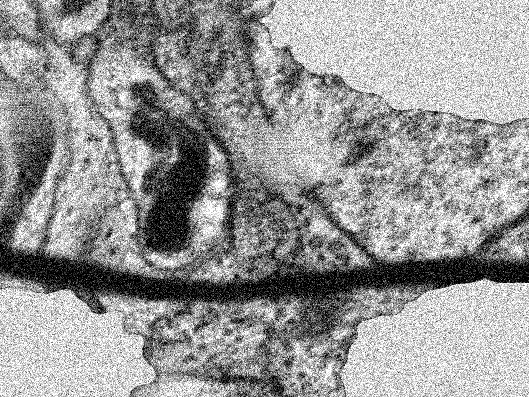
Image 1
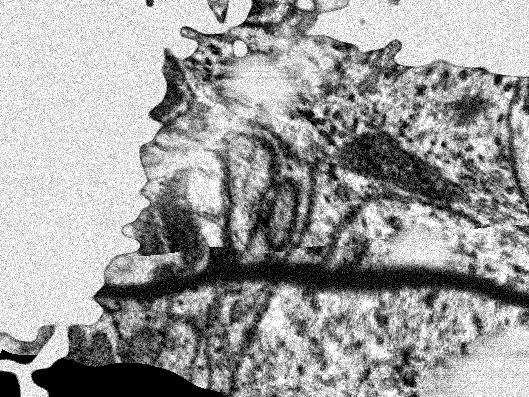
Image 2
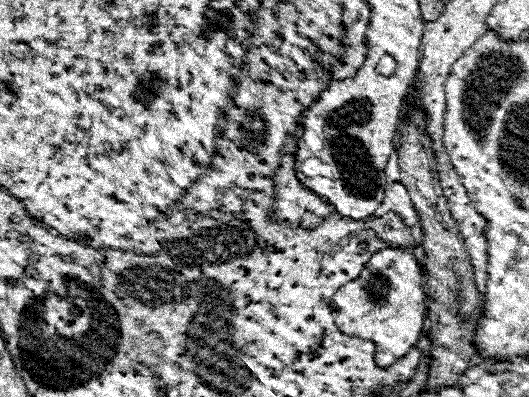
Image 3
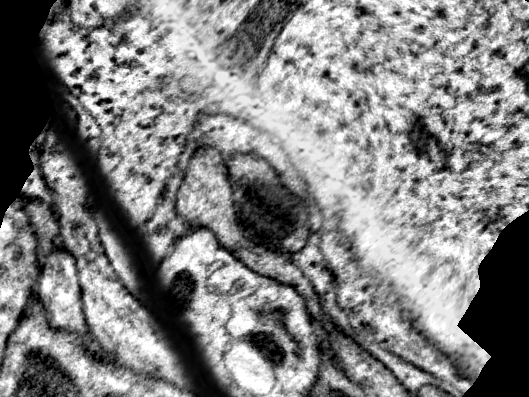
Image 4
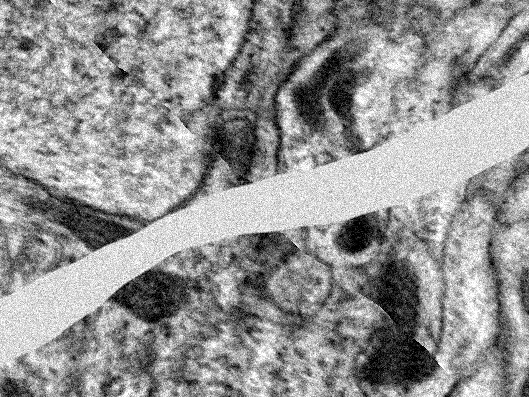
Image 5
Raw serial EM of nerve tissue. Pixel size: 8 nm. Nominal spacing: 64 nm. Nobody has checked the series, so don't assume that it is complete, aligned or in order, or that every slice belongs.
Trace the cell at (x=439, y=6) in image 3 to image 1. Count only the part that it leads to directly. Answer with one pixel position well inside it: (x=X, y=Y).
(x=82, y=53)

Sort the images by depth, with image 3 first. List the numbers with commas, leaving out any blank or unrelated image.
3, 1, 2, 5, 4

